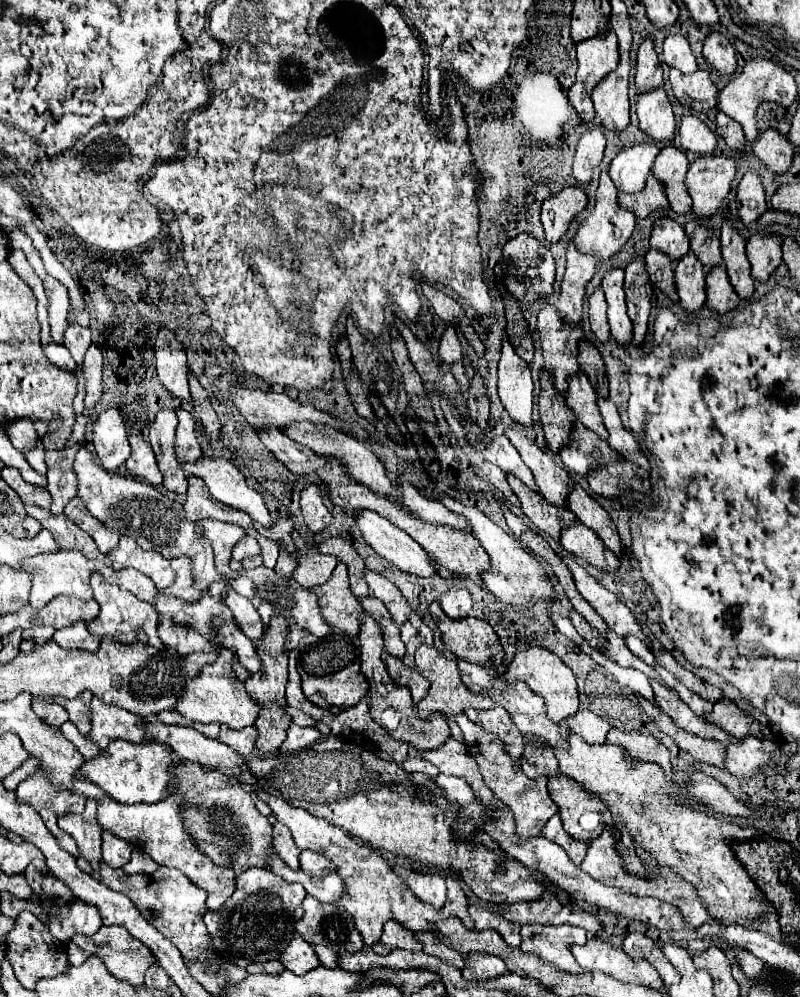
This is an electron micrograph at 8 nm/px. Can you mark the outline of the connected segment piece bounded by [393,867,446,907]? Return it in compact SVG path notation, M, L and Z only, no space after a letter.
M396 867L393 869L404 881L406 885L414 891L414 895L420 901L432 903L434 907L442 907L446 901L446 883L440 873L420 873L414 869L406 867Z

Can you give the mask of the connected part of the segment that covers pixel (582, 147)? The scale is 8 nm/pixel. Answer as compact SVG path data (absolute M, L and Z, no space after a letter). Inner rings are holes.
M590 127L576 145L574 155L574 177L578 183L588 183L592 179L594 167L600 165L606 147L606 137L600 127Z

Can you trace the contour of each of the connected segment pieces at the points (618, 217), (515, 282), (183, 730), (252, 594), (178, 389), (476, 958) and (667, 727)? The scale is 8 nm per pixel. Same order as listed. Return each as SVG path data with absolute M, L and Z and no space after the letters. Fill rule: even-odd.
M602 171L600 173L600 185L598 185L598 191L596 191L596 207L580 223L580 229L578 229L578 233L574 237L578 249L582 253L594 253L598 257L598 261L604 261L604 259L608 259L610 255L616 255L622 249L622 245L632 235L634 225L636 225L636 215L620 207L620 203L618 203L618 189L614 187L608 171Z
M520 233L518 237L510 239L504 245L504 257L510 261L510 267L508 267L506 279L504 279L506 287L522 305L526 305L534 297L542 297L542 295L550 295L552 293L556 263L554 263L554 257L552 257L550 249L540 239L536 239L530 233Z
M150 719L146 723L146 731L150 735L150 741L160 741L160 743L168 743L174 753L182 759L182 761L196 761L196 763L202 763L206 767L214 767L214 769L220 769L224 775L230 775L230 777L236 777L240 783L248 783L248 785L256 785L258 779L252 775L246 759L234 751L232 747L228 747L226 743L218 741L218 739L210 739L210 737L204 737L202 733L190 729L190 727L178 727L178 725L164 725L156 719Z
M238 577L238 579L232 579L230 581L230 585L238 591L238 593L242 593L244 597L248 597L248 599L256 599L256 585L254 585L254 581L250 579L250 577Z
M160 327L156 343L154 343L154 355L156 355L156 373L160 377L160 383L182 401L190 401L190 389L188 389L188 363L186 363L186 351L182 343L176 339L176 335Z
M466 955L466 965L462 969L464 979L468 981L484 981L506 973L506 963L496 955Z
M658 713L656 725L668 733L670 737L676 739L678 747L688 751L694 759L702 761L702 763L710 763L716 767L724 767L724 751L726 751L726 743L718 743L714 739L702 739L696 735L690 735L688 731L682 731L680 727L674 727L674 721L668 719L664 713Z

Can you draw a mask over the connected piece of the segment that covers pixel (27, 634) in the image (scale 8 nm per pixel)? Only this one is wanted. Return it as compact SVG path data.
M30 627L24 631L24 639L34 639L36 643L42 643L48 637L52 637L54 631L56 631L54 627Z

